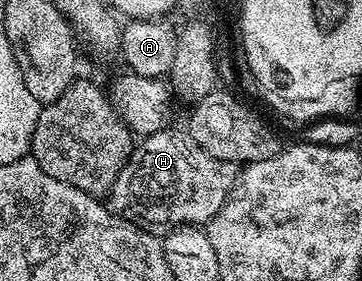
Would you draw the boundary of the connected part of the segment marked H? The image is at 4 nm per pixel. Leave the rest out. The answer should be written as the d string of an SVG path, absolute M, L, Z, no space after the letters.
M167 128L155 134L145 135L142 142L130 151L130 158L124 168L116 176L108 191L108 205L115 214L124 220L134 222L143 228L173 228L175 226L188 226L191 224L205 224L220 212L220 208L230 199L238 184L240 166L237 162L225 162L208 156L204 149L196 144L185 129L174 130Z

